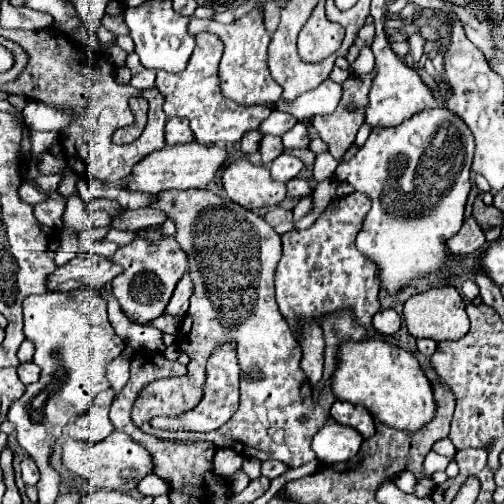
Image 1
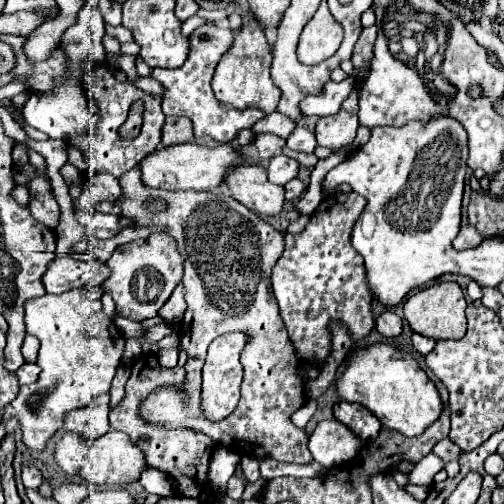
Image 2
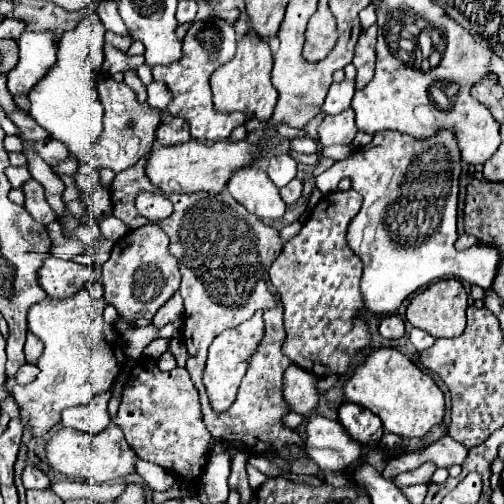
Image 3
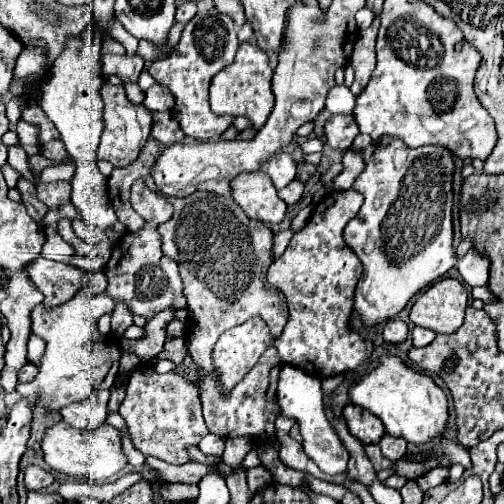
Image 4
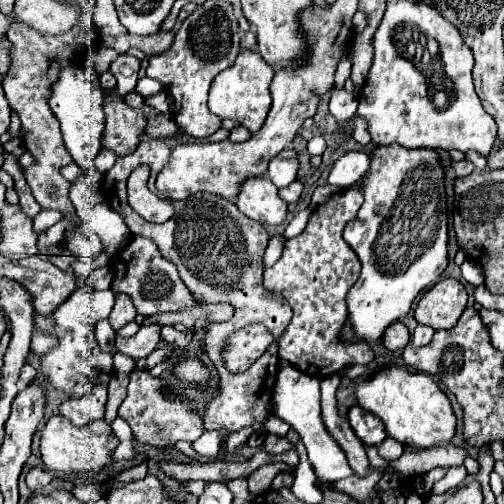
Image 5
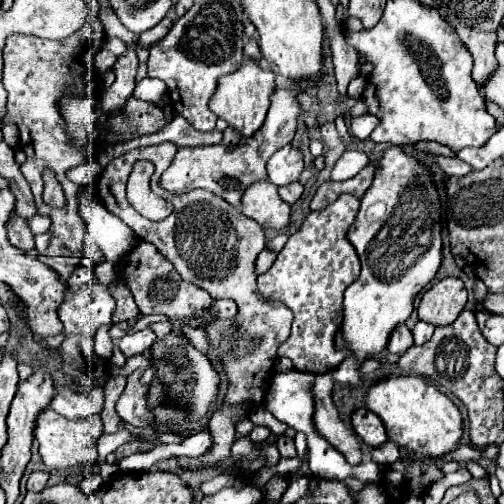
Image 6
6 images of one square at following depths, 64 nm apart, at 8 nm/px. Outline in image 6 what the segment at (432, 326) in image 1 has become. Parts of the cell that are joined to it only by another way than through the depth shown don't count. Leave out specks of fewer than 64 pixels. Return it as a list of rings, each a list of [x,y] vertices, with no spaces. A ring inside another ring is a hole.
[[[444,278],[436,282],[428,292],[424,292],[418,318],[434,326],[452,324],[466,306],[466,288],[460,278]]]

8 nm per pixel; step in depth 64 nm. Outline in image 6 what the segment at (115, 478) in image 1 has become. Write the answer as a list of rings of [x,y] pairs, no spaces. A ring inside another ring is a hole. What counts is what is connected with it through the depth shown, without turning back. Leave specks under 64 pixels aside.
[[[44,410],[40,420],[36,422],[36,432],[34,436],[40,442],[40,456],[42,462],[50,470],[60,470],[60,468],[72,468],[72,466],[94,466],[98,462],[98,450],[96,442],[104,434],[104,426],[100,416],[90,416],[88,420],[68,420],[60,416],[54,410]]]

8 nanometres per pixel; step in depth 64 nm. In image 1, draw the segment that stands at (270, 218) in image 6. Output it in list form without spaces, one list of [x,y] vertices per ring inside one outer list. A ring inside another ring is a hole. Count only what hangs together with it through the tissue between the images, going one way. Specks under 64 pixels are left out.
[[[248,158],[234,160],[222,172],[222,188],[226,196],[248,210],[276,206],[286,196],[286,186],[272,180],[268,168],[252,164]]]

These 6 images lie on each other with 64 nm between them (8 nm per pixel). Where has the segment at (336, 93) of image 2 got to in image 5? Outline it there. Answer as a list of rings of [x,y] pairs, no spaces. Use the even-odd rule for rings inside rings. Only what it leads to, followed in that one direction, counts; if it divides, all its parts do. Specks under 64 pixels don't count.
[[[334,88],[330,94],[329,110],[335,120],[350,119],[358,108],[358,96],[354,92],[346,92],[344,88]]]

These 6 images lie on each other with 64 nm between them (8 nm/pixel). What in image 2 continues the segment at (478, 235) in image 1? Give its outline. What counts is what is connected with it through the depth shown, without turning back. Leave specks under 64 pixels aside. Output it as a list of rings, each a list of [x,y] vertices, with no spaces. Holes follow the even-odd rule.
[[[464,224],[464,226],[460,228],[460,234],[454,238],[452,246],[454,246],[456,250],[468,250],[468,248],[476,248],[482,240],[484,240],[482,234],[476,232],[476,228],[474,228],[472,224]]]

